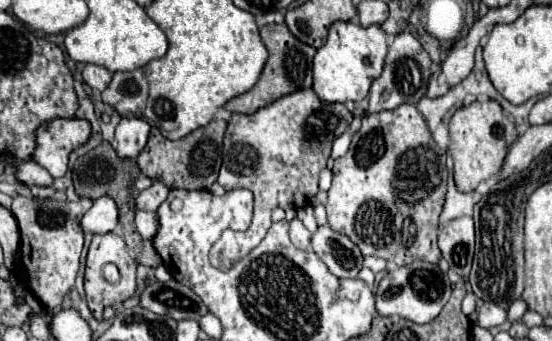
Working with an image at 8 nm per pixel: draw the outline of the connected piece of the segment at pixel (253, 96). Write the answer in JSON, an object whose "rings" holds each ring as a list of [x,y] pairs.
{"rings":[[[269,24],[269,26],[263,26],[261,28],[261,38],[263,38],[263,44],[269,50],[269,60],[267,60],[267,64],[263,68],[263,74],[261,74],[261,78],[257,80],[257,84],[249,92],[245,92],[245,94],[229,100],[223,106],[229,112],[253,114],[259,108],[275,102],[277,98],[281,98],[285,94],[291,94],[291,92],[303,90],[303,88],[311,88],[311,64],[313,64],[313,56],[315,56],[317,50],[311,48],[311,46],[307,46],[307,44],[303,44],[303,42],[299,42],[287,30],[285,24]]]}

